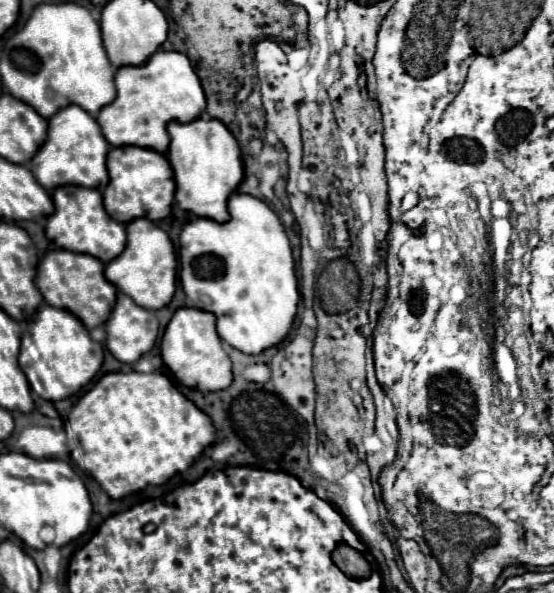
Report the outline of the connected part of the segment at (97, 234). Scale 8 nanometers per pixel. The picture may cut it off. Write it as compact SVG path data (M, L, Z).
M64 185L52 191L52 199L56 209L48 217L46 237L58 249L88 253L100 259L102 263L108 263L110 259L114 259L114 255L118 255L118 251L122 251L122 247L126 247L126 227L106 215L100 191L78 185Z

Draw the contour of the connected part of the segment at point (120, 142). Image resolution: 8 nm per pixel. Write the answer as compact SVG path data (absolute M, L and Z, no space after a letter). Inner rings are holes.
M156 51L142 67L120 67L116 73L116 91L116 99L106 105L96 119L102 135L114 147L138 145L166 153L170 145L166 123L170 123L170 119L190 123L190 119L200 119L206 111L202 83L190 65L190 59L176 51Z

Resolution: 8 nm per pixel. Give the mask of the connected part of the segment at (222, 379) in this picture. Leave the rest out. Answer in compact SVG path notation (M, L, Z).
M182 307L174 313L162 339L162 359L180 383L198 391L222 391L232 383L232 363L216 333L216 317L212 313Z

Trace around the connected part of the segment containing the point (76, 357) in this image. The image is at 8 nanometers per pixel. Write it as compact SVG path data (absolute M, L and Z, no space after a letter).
M42 303L34 319L28 321L18 361L36 395L48 401L62 401L92 381L102 367L104 349L90 337L86 327L70 315L70 311Z

